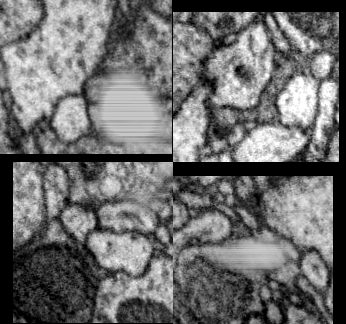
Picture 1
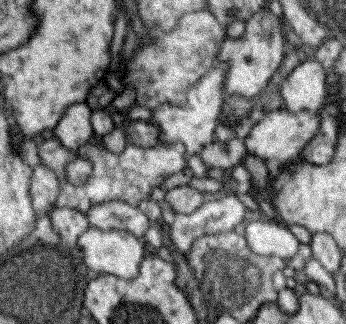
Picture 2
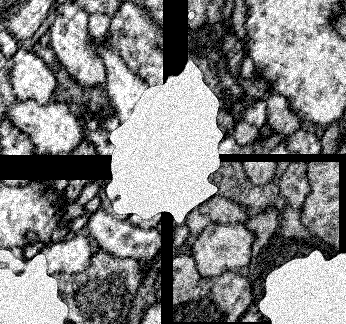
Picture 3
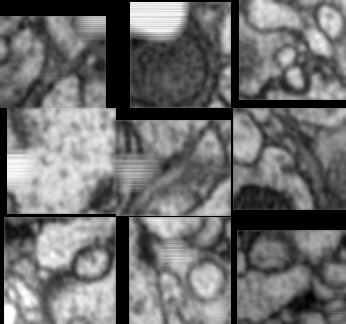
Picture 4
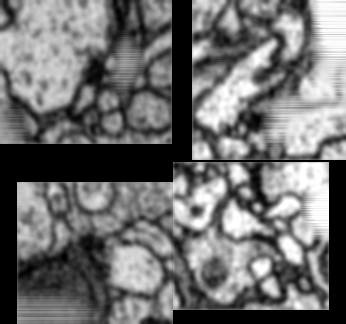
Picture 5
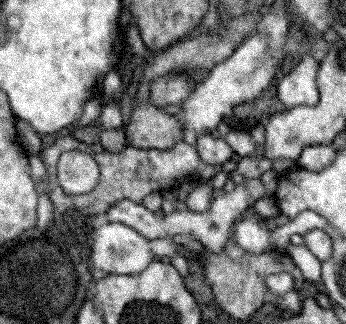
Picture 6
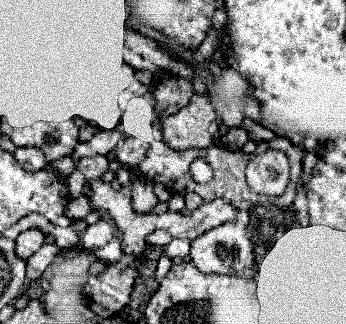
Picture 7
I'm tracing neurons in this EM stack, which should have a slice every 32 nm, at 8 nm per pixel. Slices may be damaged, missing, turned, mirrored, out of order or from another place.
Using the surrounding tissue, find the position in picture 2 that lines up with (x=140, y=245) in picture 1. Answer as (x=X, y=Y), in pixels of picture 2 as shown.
(x=128, y=247)

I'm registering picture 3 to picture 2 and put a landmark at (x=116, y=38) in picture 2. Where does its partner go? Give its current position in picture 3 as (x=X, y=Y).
(x=243, y=30)

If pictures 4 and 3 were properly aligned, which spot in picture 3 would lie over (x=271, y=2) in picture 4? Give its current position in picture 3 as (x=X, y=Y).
(x=69, y=244)

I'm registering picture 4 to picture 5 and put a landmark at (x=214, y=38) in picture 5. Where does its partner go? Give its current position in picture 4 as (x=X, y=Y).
(x=195, y=160)

